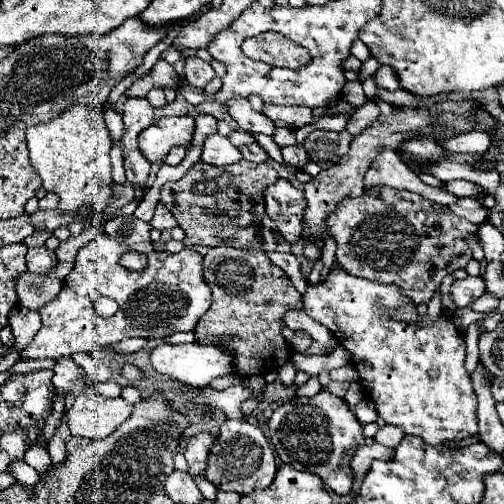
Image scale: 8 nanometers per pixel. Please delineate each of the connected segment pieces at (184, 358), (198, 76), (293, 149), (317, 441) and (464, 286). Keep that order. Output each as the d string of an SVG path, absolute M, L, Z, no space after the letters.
M198 342L178 344L178 346L160 344L150 352L150 362L152 362L156 372L160 372L164 376L170 376L170 378L174 378L174 380L178 380L182 384L196 386L196 388L208 386L214 378L232 372L232 368L230 368L232 366L232 356L222 352L222 348L204 346L204 344L198 344Z
M192 56L192 58L186 58L184 60L184 76L186 80L196 86L196 88L204 88L212 78L214 78L214 70L208 62L204 62L202 58L198 56Z
M286 146L282 148L282 156L284 156L284 162L292 164L296 170L302 170L304 164L308 162L308 156L302 146Z
M322 390L314 398L296 396L282 404L270 418L270 438L284 464L292 464L296 470L312 472L336 494L348 494L352 488L350 460L360 444L364 444L362 424L354 416L346 400Z
M464 278L464 280L454 280L452 288L450 288L450 296L456 302L458 308L464 308L468 304L472 304L476 298L480 298L486 292L484 280L478 278Z

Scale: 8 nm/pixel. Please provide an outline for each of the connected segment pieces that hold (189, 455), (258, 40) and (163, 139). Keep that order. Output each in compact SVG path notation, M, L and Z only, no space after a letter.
M196 432L194 436L190 436L188 446L184 450L184 456L190 466L190 476L202 474L206 470L210 448L214 442L216 442L216 436L212 432Z
M262 32L262 36L248 38L244 42L244 52L252 60L282 68L300 68L310 60L304 48L278 32Z
M158 118L152 126L140 132L138 150L150 164L160 164L172 146L186 144L194 134L194 118Z

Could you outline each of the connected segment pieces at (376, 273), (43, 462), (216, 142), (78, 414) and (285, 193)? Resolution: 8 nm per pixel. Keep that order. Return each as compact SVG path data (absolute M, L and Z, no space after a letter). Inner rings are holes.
M372 186L364 190L362 196L346 196L344 200L340 200L336 204L336 210L328 214L326 228L338 244L336 262L346 272L382 284L396 284L404 290L406 296L412 298L414 304L428 302L444 276L452 274L458 268L466 268L466 264L472 260L472 252L464 244L464 238L470 232L478 232L478 226L472 226L468 220L448 212L446 206L442 208L440 204L422 198L414 192L396 190L388 186Z
M34 442L34 446L28 446L28 450L26 450L26 454L24 454L24 460L26 460L32 468L36 468L38 474L44 474L44 472L48 470L48 466L50 466L50 454L48 454L46 446L48 446L48 444L38 444L38 442Z
M210 134L210 136L204 140L202 156L200 156L202 162L214 164L214 166L226 166L226 164L238 162L240 158L242 158L240 150L238 150L236 146L232 146L226 136Z
M80 394L66 412L68 430L72 436L106 438L132 412L132 406L122 398L106 398L102 394Z
M280 178L276 184L268 186L268 192L264 192L264 196L268 216L276 222L280 234L291 244L300 240L302 216L306 208L304 192L294 188L288 180Z

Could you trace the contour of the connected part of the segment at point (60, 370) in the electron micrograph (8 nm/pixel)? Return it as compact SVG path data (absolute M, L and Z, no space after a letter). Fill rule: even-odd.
M58 358L52 370L54 370L52 384L56 390L70 390L74 396L84 390L84 386L78 380L80 366L74 364L72 358Z

